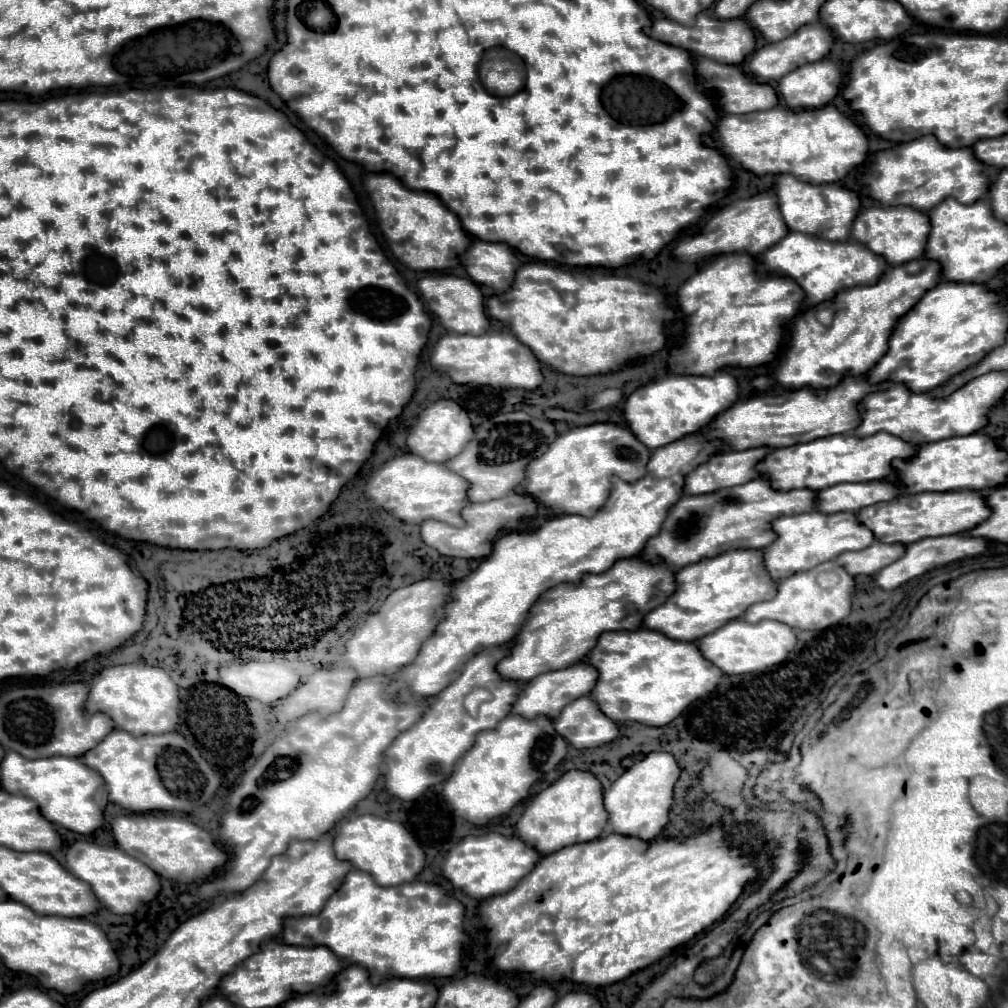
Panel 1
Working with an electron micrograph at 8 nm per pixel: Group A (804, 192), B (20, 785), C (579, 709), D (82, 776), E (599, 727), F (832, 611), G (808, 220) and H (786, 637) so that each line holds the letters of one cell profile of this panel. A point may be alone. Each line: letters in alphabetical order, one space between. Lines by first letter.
A G
B D
C E
F
H

